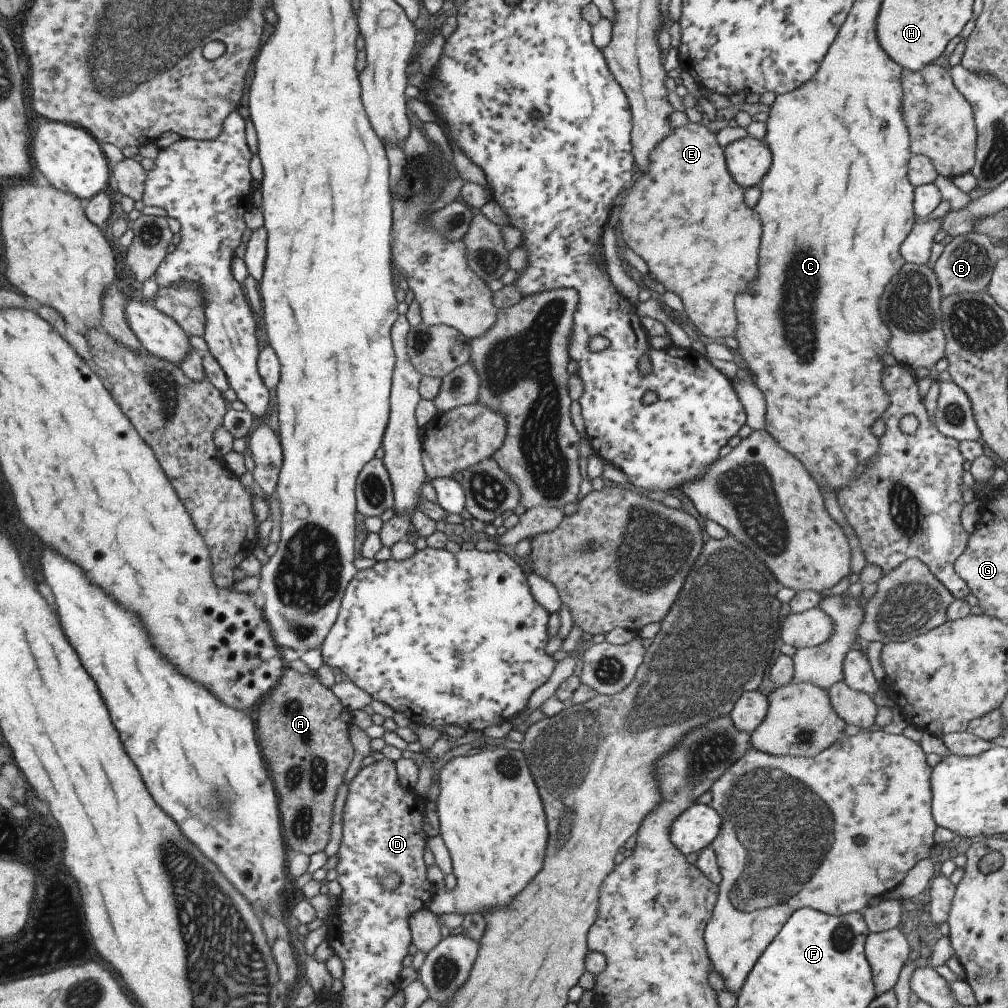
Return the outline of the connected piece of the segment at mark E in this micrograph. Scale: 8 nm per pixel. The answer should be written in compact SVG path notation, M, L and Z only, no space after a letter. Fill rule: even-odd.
M703 122L690 123L682 127L673 129L666 137L663 137L650 152L650 165L646 173L634 174L633 180L622 197L622 203L619 210L619 234L626 246L630 248L637 256L640 256L647 265L648 272L653 274L655 278L664 285L667 291L672 291L680 298L686 318L688 318L693 326L697 328L700 336L707 337L709 340L722 342L726 336L732 336L734 333L735 309L733 298L739 292L739 288L743 288L743 284L747 282L745 278L753 278L757 272L757 246L759 246L759 236L761 236L761 228L759 228L759 220L755 218L755 214L751 212L751 208L743 202L742 188L731 178L727 172L724 159L724 149L717 145L715 141L715 133L708 129Z

